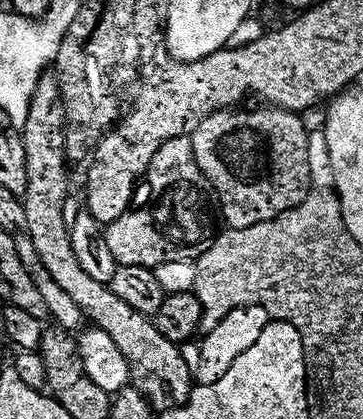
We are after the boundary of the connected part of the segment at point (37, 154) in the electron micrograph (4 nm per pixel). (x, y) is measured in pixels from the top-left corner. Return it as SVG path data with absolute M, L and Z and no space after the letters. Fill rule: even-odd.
M59 89L38 90L32 99L28 121L21 128L21 134L25 155L31 159L28 181L35 181L35 189L28 189L23 202L26 207L29 233L33 243L36 244L37 255L41 257L42 263L48 268L53 279L60 284L61 289L76 300L84 316L96 328L105 331L117 347L120 347L127 361L131 361L131 353L139 353L135 345L139 345L139 341L147 337L143 329L151 329L155 325L154 320L135 311L128 303L117 297L108 284L95 281L83 270L73 248L69 219L68 217L66 219L63 211L69 200L69 193L63 190L63 185L59 185L59 189L47 189L47 185L43 185L43 173L47 173L47 169L51 169L51 181L55 181L55 165L59 165L59 169L69 167L65 147L67 116L63 110L63 96L59 94Z

